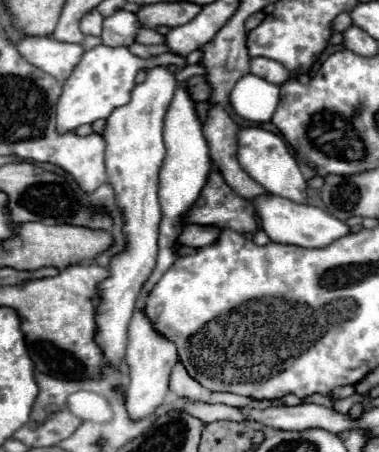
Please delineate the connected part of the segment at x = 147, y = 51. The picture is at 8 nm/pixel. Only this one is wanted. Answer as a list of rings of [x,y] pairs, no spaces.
[[[132,44],[128,46],[128,50],[134,54],[134,56],[140,56],[140,58],[152,58],[152,56],[158,56],[162,52],[166,52],[168,48],[164,44],[158,44],[158,46],[144,46],[144,44]]]

